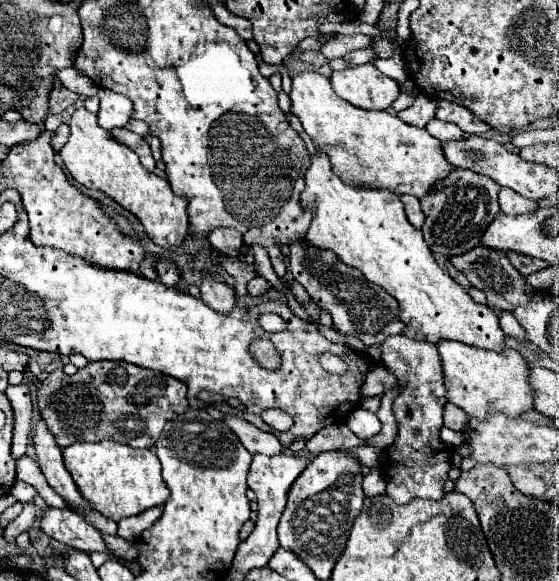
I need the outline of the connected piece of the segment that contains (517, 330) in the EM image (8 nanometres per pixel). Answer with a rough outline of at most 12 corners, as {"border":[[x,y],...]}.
{"border":[[499,312],[505,334],[517,340],[527,338],[513,312]]}

